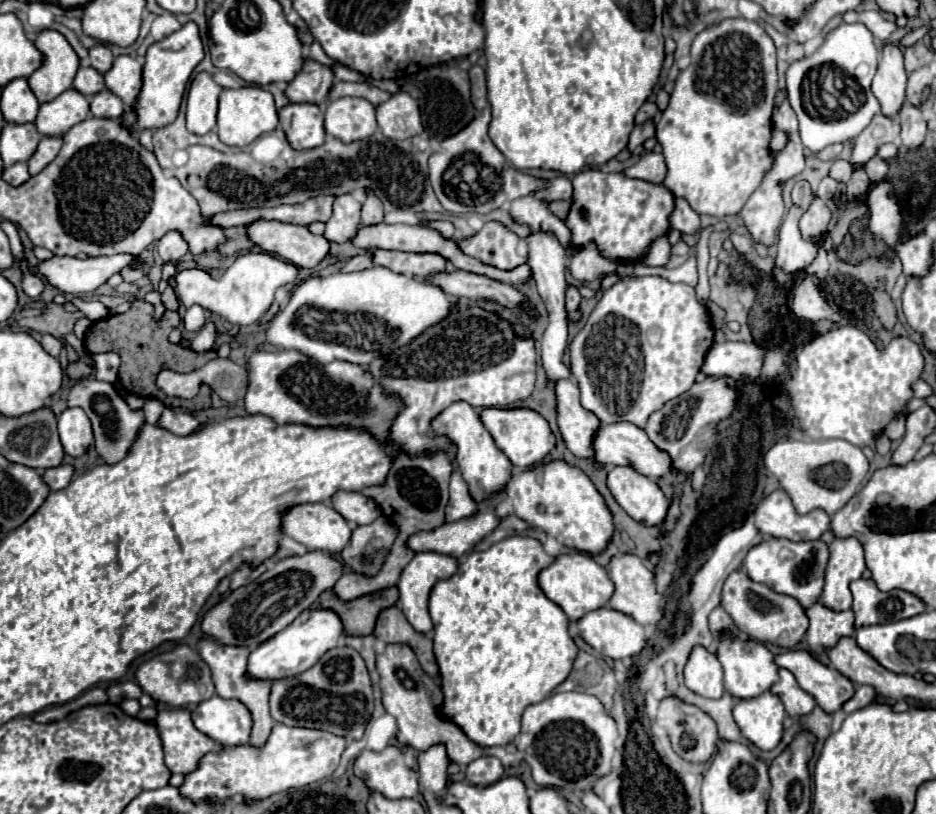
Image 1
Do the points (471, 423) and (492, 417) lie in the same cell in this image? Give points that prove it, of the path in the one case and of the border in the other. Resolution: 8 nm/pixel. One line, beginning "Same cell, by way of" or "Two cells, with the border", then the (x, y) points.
Two cells, with the border (480, 411), (480, 417), (485, 428), (493, 436), (495, 444), (511, 461), (514, 469)

